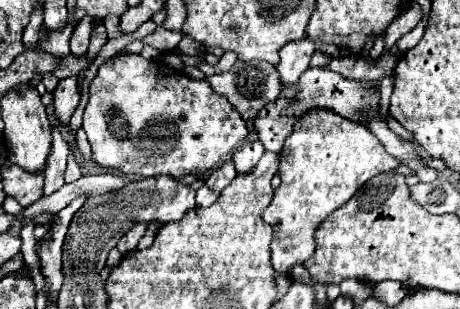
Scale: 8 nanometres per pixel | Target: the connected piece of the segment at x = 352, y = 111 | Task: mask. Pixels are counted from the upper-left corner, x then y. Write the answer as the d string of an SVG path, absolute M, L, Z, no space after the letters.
M328 67L306 69L300 75L300 81L296 85L292 85L292 87L282 85L280 99L276 99L276 103L268 103L266 107L260 109L260 115L256 115L256 121L254 121L254 129L258 133L258 139L266 147L266 151L280 153L284 139L292 133L292 127L296 125L296 119L300 119L300 115L306 115L308 111L312 111L316 107L336 111L338 115L358 121L358 123L366 123L370 127L370 131L380 139L384 149L390 155L404 159L404 163L416 171L416 175L420 177L422 183L430 183L438 177L436 169L428 169L418 159L414 159L414 155L416 155L414 145L408 139L390 131L390 127L386 125L386 119L380 115L380 83L376 83L376 87L368 87L368 83L356 83L352 79L344 79L340 73L334 73Z

